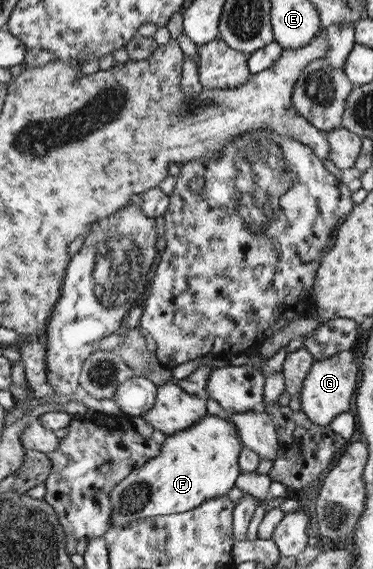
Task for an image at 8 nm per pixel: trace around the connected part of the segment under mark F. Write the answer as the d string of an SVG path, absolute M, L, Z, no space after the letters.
M206 415L192 427L167 436L158 456L112 489L112 526L126 528L136 519L185 513L202 502L227 496L242 475L240 459L244 449L237 424L216 415Z

